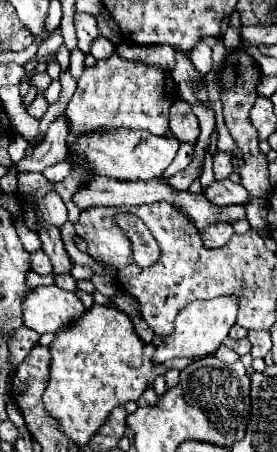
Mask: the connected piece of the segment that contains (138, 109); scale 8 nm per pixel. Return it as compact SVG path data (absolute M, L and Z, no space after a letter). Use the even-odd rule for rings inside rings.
M118 53L96 65L86 67L78 79L74 97L68 103L66 115L72 121L76 133L88 133L90 129L148 129L154 135L168 133L168 109L172 105L171 93L175 93L175 83L170 73L146 65L142 61L126 61Z

